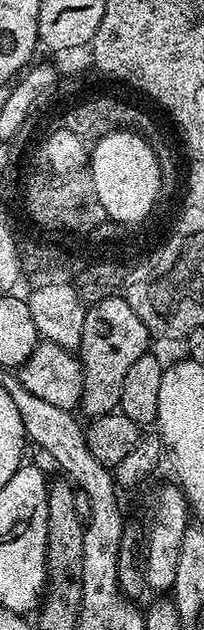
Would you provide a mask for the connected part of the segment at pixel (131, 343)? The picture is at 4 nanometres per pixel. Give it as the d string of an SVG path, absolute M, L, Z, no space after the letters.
M105 295L101 301L93 301L86 308L79 350L81 370L85 376L79 409L86 413L86 418L112 413L120 406L123 378L135 359L150 352L149 340L149 328L143 323L143 319L139 319L139 315L135 315L131 303L127 303L124 296Z

